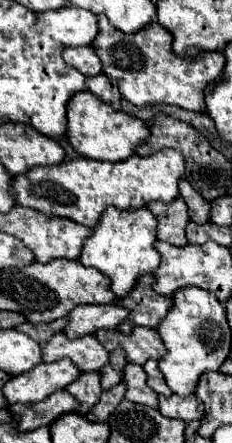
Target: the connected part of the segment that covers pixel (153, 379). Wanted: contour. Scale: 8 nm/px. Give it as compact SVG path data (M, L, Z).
M149 359L145 365L143 365L145 373L147 373L147 385L157 393L157 395L171 395L173 391L169 391L167 383L165 383L165 377L159 373L159 367L157 367L157 359Z

